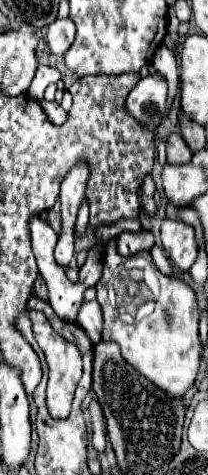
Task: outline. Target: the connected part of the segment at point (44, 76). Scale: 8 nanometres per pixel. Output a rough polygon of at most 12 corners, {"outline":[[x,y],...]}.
{"outline":[[38,65],[28,93],[42,101],[44,89],[58,83],[58,69]]}

